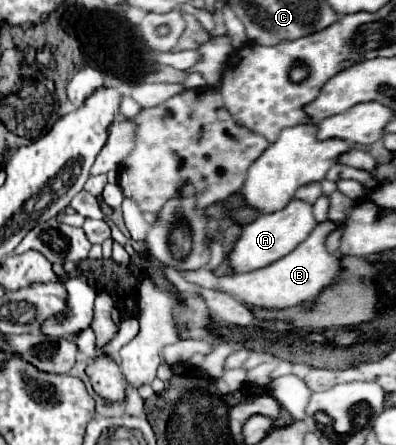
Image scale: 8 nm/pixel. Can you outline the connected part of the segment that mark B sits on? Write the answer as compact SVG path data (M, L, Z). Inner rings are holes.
M324 220L318 222L316 228L310 232L310 236L296 246L290 254L284 258L272 262L272 266L248 272L248 274L234 274L234 276L216 276L210 270L196 270L196 272L182 272L182 276L198 284L202 288L228 292L236 296L240 302L252 306L252 308L264 308L264 310L286 310L292 306L302 304L308 298L314 298L324 290L328 284L334 282L334 278L340 274L340 256L336 252L330 252L326 248L326 238L338 228L336 222Z

